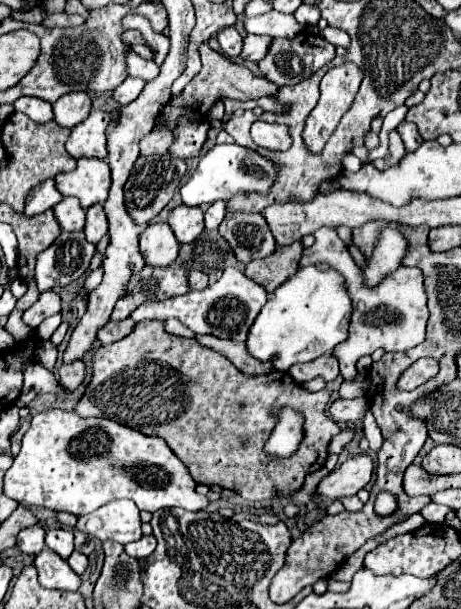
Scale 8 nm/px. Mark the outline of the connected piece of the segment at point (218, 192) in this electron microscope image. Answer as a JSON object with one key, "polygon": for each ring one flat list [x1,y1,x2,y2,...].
{"polygon":[[217,144,211,148,197,164,191,178,181,186,179,194,185,206,209,206,217,200,229,200,239,190,245,192,267,192,269,186,273,186,277,166,269,162,267,158,259,156,253,150,247,150,237,144]]}

